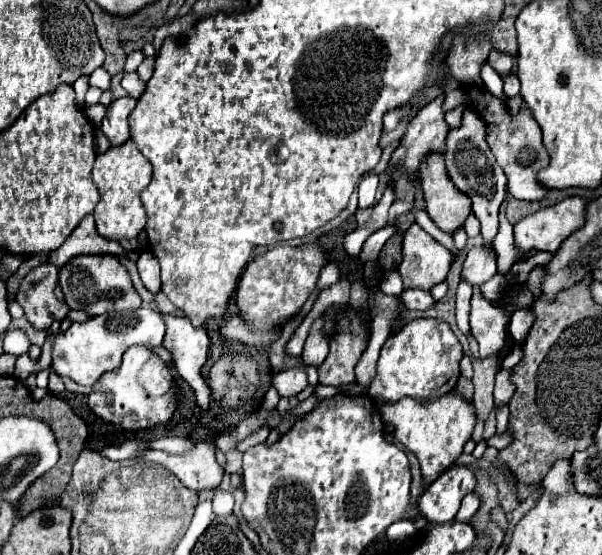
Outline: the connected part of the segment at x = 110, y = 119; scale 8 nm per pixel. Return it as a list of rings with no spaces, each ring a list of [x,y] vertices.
[[[122,97],[122,99],[114,99],[110,103],[110,107],[106,109],[106,117],[104,117],[100,129],[110,139],[112,145],[122,145],[122,143],[126,143],[130,139],[128,115],[136,107],[136,103],[138,101],[132,99],[132,97]]]

